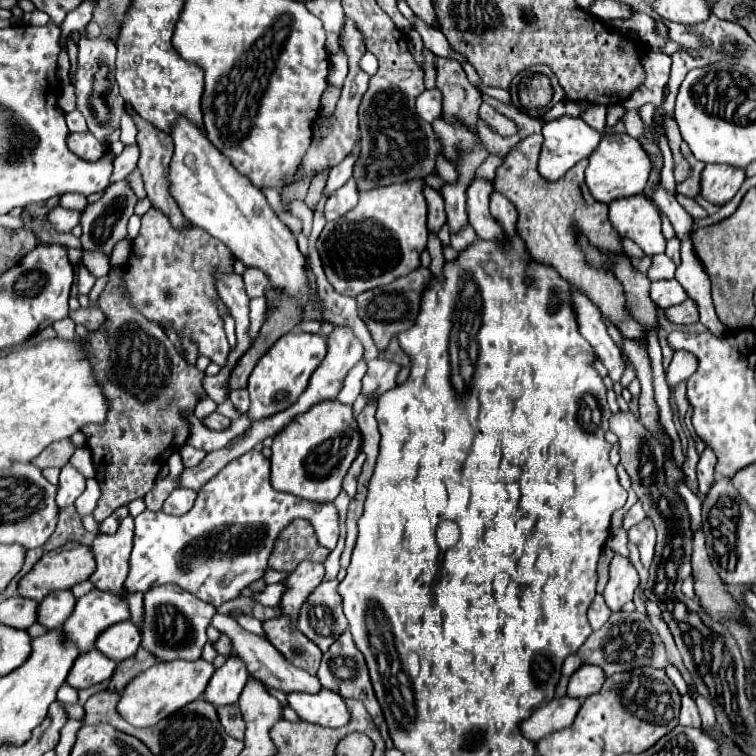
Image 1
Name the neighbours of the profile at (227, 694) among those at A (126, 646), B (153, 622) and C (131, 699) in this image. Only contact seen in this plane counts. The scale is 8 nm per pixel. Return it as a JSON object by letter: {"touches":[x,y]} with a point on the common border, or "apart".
{"A":"apart","B":"apart","C":{"touches":[208,682]}}

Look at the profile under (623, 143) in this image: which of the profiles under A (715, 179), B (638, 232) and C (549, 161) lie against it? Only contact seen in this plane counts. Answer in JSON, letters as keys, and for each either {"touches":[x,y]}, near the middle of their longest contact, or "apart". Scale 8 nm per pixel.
{"A":"apart","B":{"touches":[625,197]},"C":{"touches":[595,147]}}

